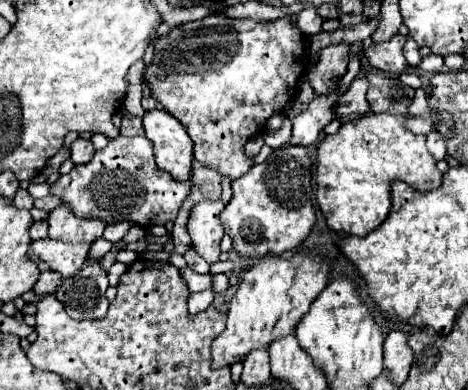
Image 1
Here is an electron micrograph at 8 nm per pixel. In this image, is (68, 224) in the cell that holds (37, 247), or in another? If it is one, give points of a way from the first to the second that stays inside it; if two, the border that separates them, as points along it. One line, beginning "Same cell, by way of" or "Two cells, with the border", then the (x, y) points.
Two cells, with the border (49, 237), (57, 240), (64, 240), (68, 243), (92, 243)

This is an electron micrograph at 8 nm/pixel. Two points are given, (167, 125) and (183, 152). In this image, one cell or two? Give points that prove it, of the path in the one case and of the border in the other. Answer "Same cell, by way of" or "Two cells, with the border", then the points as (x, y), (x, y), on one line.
Same cell, by way of (170, 140), (186, 150)

